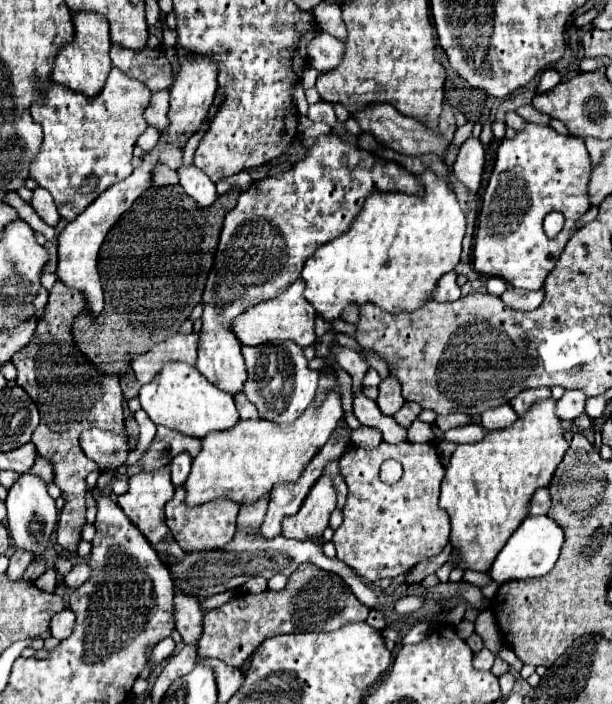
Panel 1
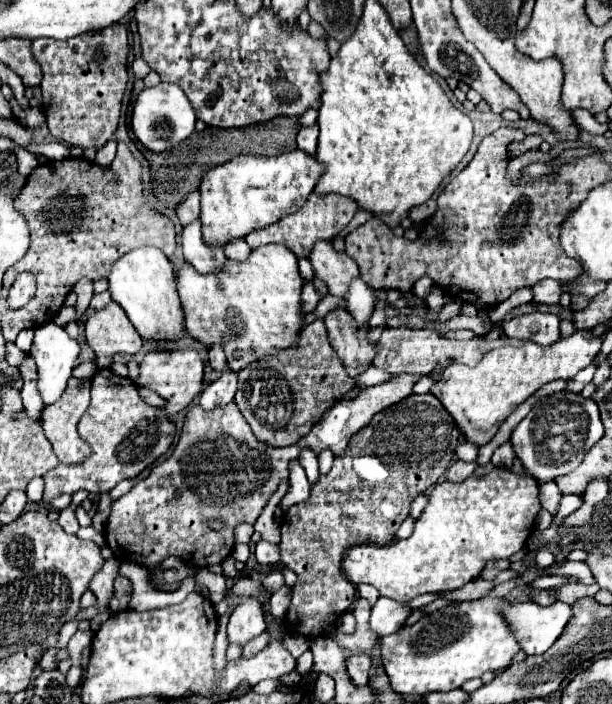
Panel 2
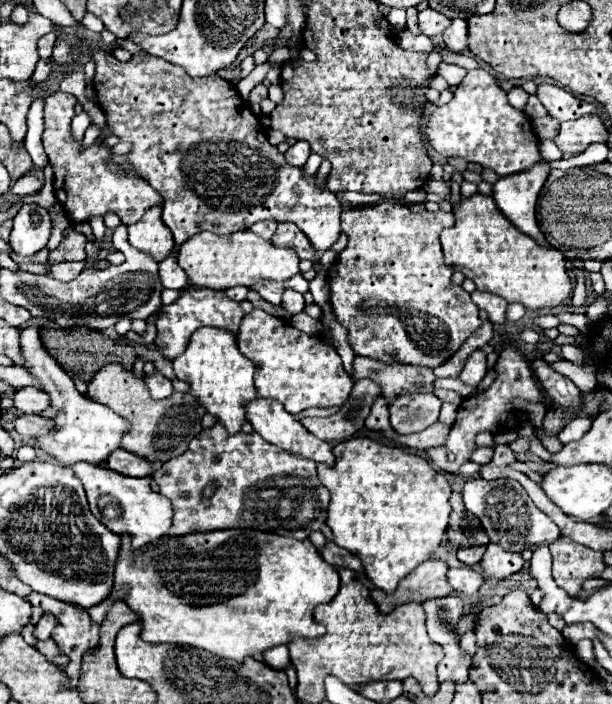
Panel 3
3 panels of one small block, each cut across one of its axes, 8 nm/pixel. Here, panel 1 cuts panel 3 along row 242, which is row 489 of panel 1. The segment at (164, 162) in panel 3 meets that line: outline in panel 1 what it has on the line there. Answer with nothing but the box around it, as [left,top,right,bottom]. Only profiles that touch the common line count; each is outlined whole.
[166,476,336,552]

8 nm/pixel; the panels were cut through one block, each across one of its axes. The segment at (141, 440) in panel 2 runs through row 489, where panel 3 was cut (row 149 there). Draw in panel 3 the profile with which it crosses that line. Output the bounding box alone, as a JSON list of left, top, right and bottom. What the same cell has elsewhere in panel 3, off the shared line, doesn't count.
[42,92,162,226]

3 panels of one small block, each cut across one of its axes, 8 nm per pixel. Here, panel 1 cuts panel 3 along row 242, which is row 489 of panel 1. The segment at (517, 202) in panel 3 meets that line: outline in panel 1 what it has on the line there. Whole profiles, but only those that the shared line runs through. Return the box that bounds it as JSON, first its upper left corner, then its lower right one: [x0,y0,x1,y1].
[530,488,552,514]

